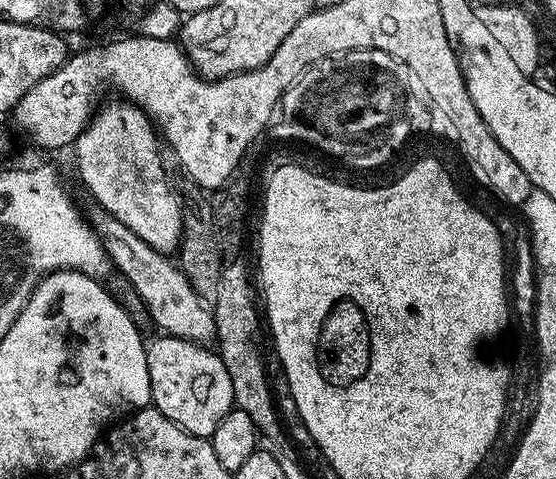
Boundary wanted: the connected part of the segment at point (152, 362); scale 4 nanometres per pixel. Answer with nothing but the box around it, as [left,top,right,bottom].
[146,336,234,438]

